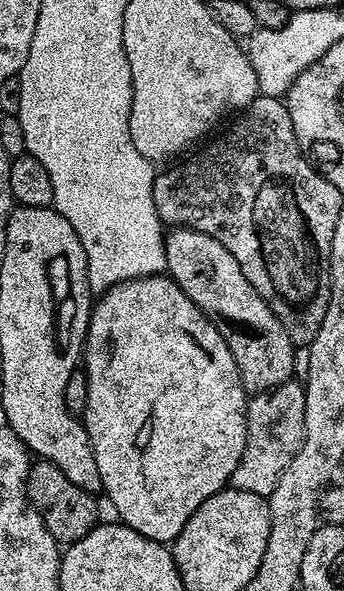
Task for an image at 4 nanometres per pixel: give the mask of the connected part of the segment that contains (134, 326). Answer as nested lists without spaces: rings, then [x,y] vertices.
[[[137,277],[113,285],[93,302],[84,346],[84,372],[88,399],[86,410],[80,414],[80,420],[88,431],[88,439],[96,455],[96,467],[100,467],[104,497],[110,500],[111,507],[118,512],[117,520],[121,524],[132,527],[132,531],[140,531],[140,535],[153,541],[173,543],[180,531],[184,531],[184,523],[192,519],[196,507],[200,507],[204,499],[216,495],[230,485],[232,471],[236,471],[236,463],[240,463],[240,455],[244,455],[248,394],[242,386],[236,359],[232,359],[232,351],[228,351],[228,343],[224,343],[224,335],[216,331],[216,327],[202,314],[200,307],[196,307],[196,303],[192,303],[192,299],[184,295],[184,291],[171,277]]]

